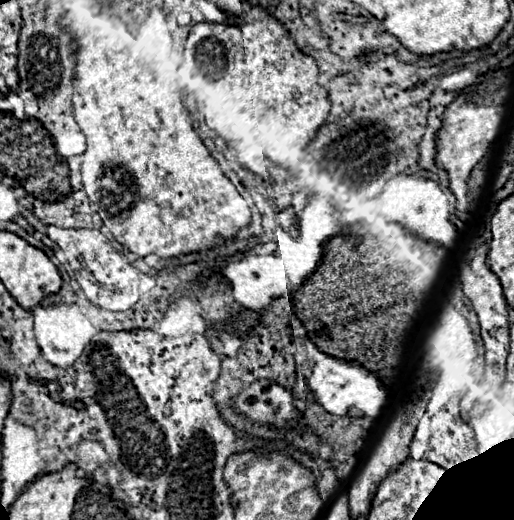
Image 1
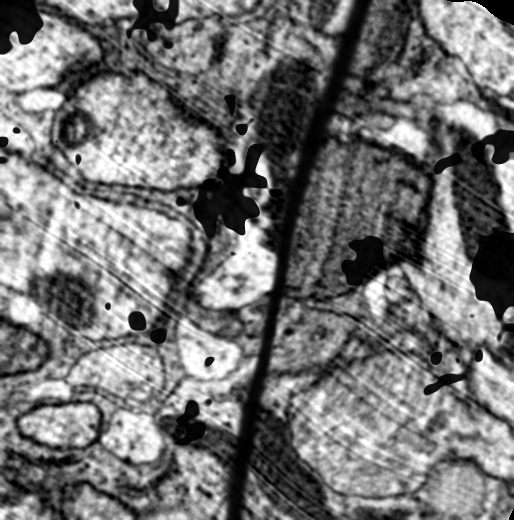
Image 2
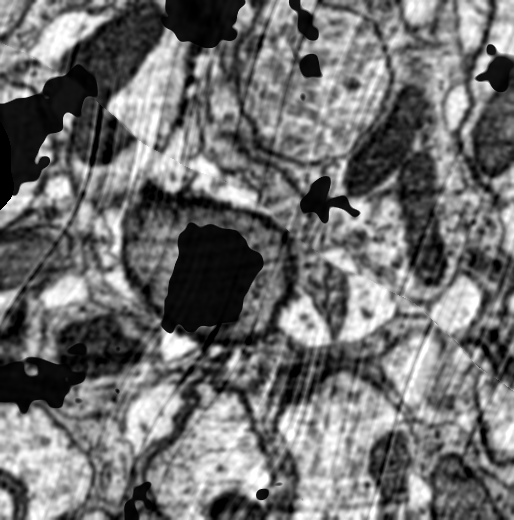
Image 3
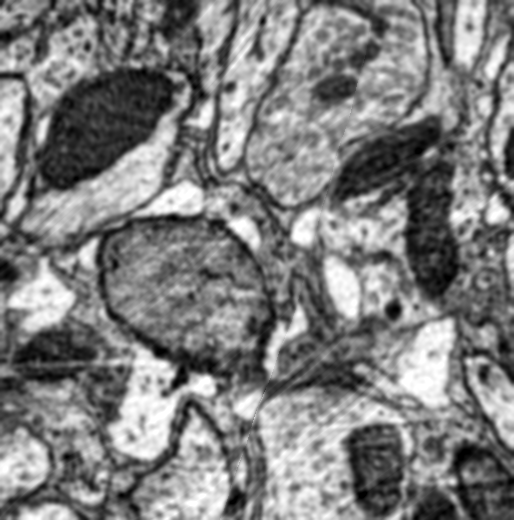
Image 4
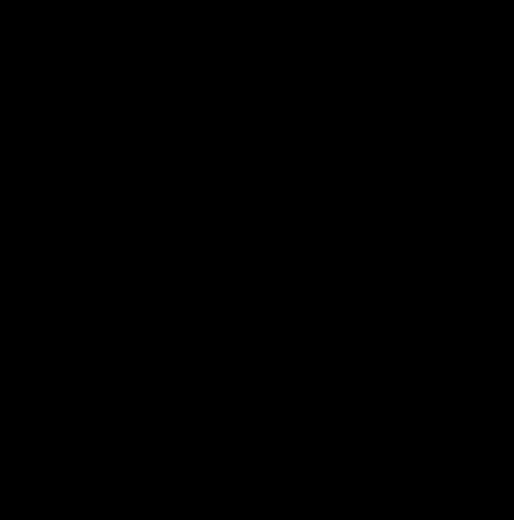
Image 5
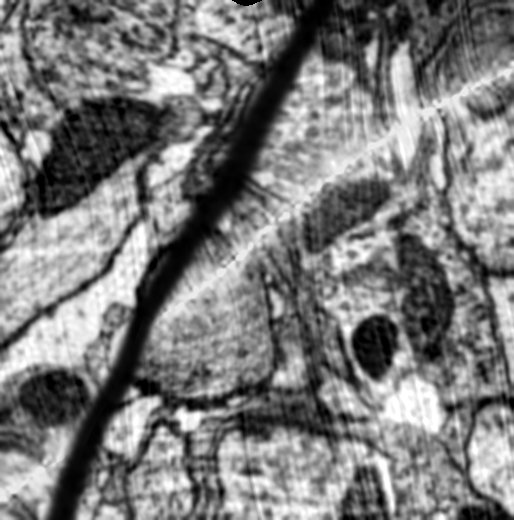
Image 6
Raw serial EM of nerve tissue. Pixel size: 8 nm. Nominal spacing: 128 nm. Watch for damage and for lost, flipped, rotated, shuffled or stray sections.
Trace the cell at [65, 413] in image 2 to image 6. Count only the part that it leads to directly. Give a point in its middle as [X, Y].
[501, 461]

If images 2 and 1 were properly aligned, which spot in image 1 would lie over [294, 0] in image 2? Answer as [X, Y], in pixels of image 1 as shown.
[462, 68]

